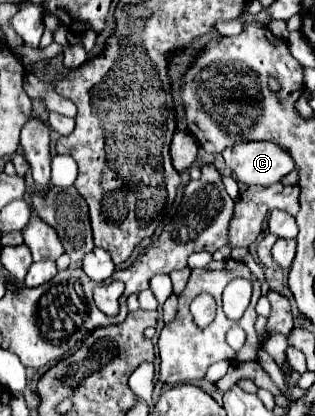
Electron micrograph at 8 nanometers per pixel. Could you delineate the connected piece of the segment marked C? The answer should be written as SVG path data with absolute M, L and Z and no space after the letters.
M242 141L226 147L222 157L244 185L274 185L296 169L290 153L272 141Z

